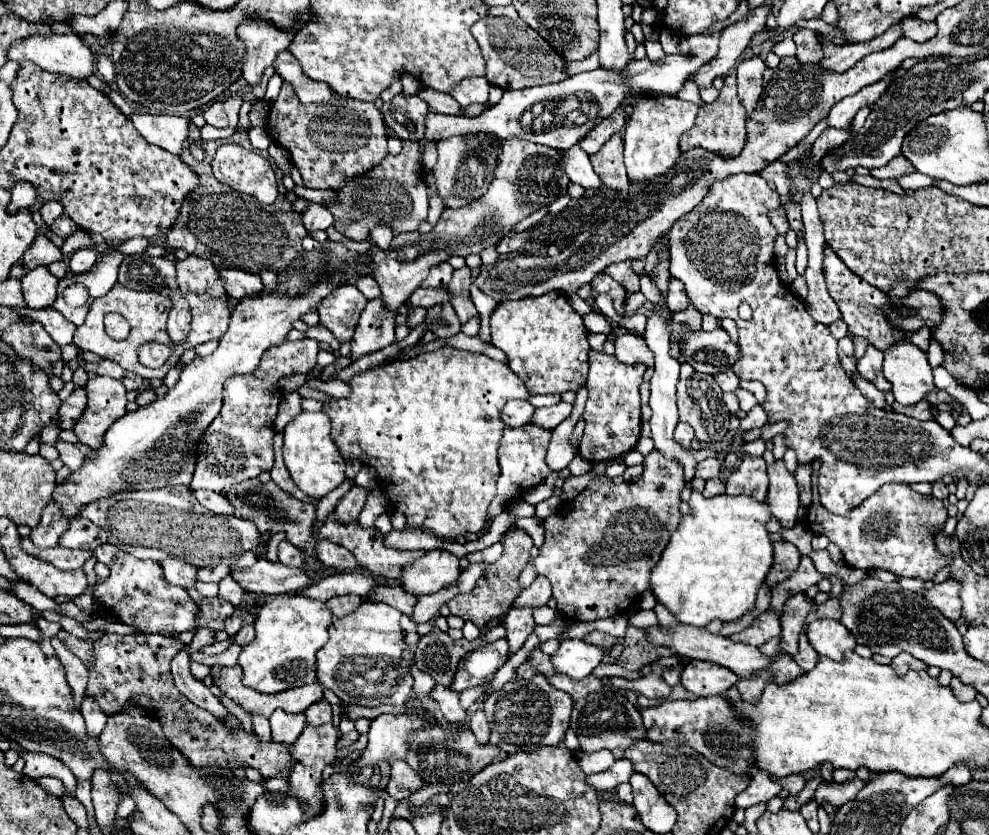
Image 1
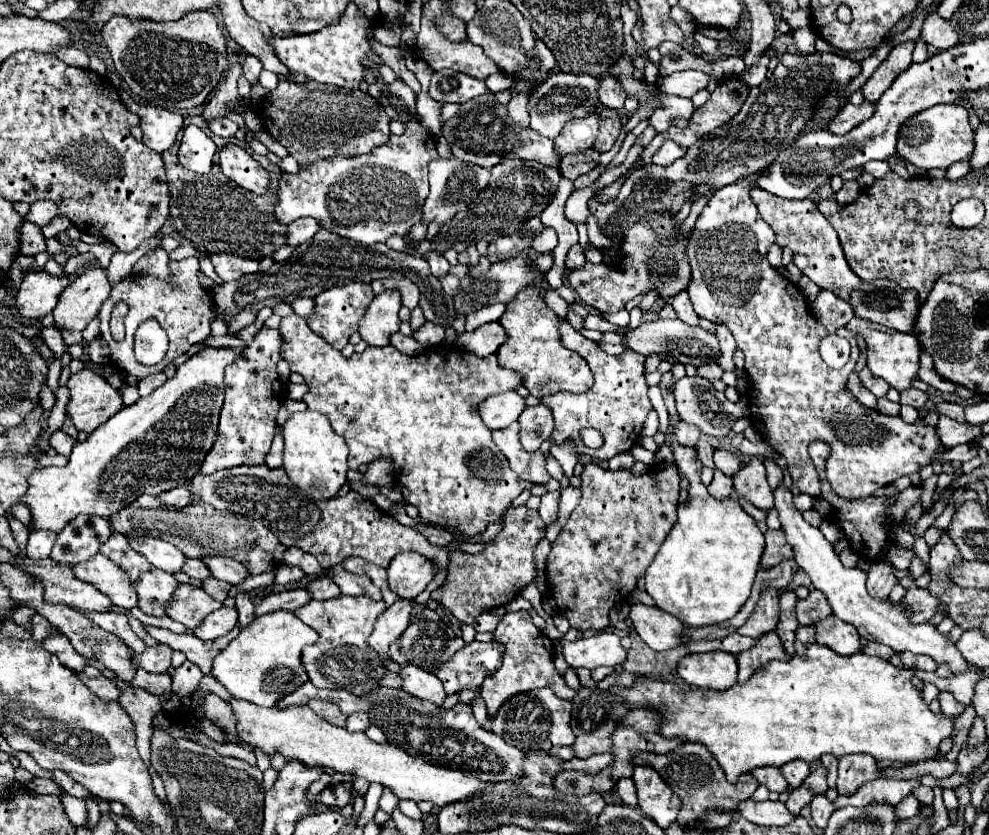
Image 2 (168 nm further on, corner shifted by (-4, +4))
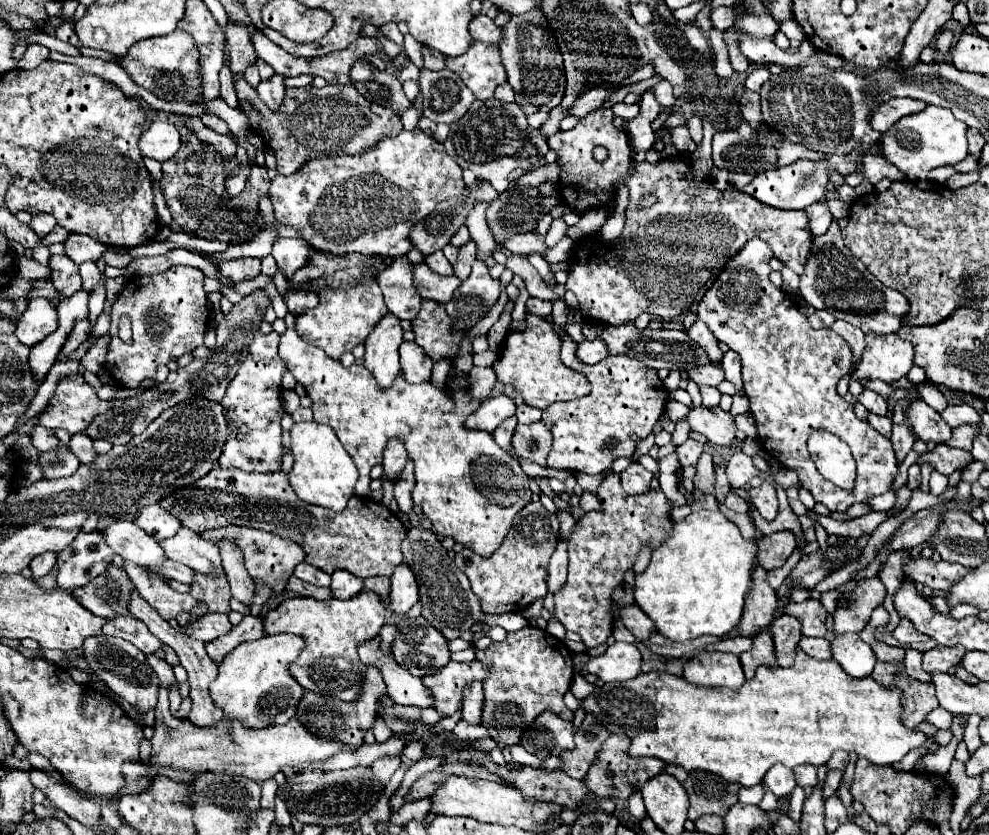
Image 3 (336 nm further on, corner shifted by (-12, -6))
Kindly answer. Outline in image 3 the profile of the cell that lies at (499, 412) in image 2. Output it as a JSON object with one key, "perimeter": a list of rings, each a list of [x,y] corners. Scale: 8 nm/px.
{"perimeter":[[[495,395],[491,399],[483,401],[479,405],[479,409],[469,415],[469,419],[465,421],[465,427],[493,433],[493,429],[501,421],[511,417],[513,413],[515,413],[515,403],[507,395]]]}

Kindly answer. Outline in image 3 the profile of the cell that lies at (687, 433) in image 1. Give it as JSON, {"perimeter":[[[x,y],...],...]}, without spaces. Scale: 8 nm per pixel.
{"perimeter":[[[687,439],[683,445],[677,447],[677,457],[679,457],[679,463],[683,467],[697,465],[697,459],[699,459],[701,453],[703,453],[703,445],[697,443],[697,441],[693,441],[693,439]]]}

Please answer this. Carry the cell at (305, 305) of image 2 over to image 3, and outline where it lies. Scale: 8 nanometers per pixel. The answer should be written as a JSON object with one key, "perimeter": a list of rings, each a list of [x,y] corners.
{"perimeter":[[[297,285],[285,293],[283,301],[285,301],[289,313],[293,313],[293,315],[301,315],[319,303],[315,293],[309,293],[309,289],[297,289]]]}

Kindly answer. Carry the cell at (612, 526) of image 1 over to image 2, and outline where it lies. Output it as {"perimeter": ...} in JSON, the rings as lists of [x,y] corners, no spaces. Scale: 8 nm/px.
{"perimeter":[[[587,463],[583,467],[583,473],[581,473],[581,501],[579,505],[575,507],[575,511],[571,513],[567,525],[561,529],[559,537],[553,541],[553,549],[549,553],[549,559],[547,559],[547,585],[549,585],[549,591],[561,611],[563,617],[567,617],[567,621],[571,623],[571,627],[579,629],[579,631],[587,631],[587,629],[605,629],[609,625],[609,611],[615,607],[617,601],[625,601],[633,589],[637,587],[637,579],[645,575],[647,567],[651,565],[653,557],[657,555],[661,543],[665,541],[665,537],[669,535],[669,531],[673,529],[673,523],[677,519],[677,499],[679,499],[679,471],[675,465],[665,465],[665,467],[657,467],[653,471],[647,471],[643,475],[633,475],[631,471],[609,471],[609,469],[603,469],[599,467],[597,463]]]}

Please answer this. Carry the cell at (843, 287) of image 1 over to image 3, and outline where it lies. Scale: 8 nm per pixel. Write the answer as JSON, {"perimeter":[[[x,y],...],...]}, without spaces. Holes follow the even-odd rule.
{"perimeter":[[[597,109],[589,115],[581,117],[579,123],[569,131],[559,131],[551,137],[547,137],[547,145],[557,153],[557,165],[561,167],[559,177],[559,193],[567,207],[571,207],[573,213],[583,215],[589,209],[603,207],[609,215],[615,211],[615,191],[625,185],[629,189],[629,207],[625,211],[625,229],[617,237],[613,245],[601,245],[599,239],[583,239],[577,243],[577,249],[573,251],[573,267],[569,271],[569,279],[565,283],[565,289],[573,291],[579,301],[579,313],[587,321],[601,321],[605,325],[625,325],[633,323],[641,313],[649,313],[657,319],[671,321],[681,313],[691,311],[701,297],[709,291],[709,285],[715,283],[719,273],[725,269],[725,263],[733,253],[741,251],[745,241],[759,237],[763,239],[771,251],[773,257],[779,259],[785,267],[793,269],[797,275],[803,273],[805,261],[811,251],[811,233],[809,233],[809,219],[805,211],[781,211],[773,209],[769,205],[759,203],[757,199],[727,187],[725,191],[715,189],[709,183],[709,177],[703,179],[699,187],[695,187],[695,175],[691,169],[691,157],[667,157],[659,159],[657,163],[635,163],[631,159],[631,145],[627,131],[615,129],[613,123],[613,111],[611,109]],[[597,145],[605,145],[609,151],[607,161],[597,163],[593,159],[593,149]],[[653,191],[657,195],[657,203],[647,209],[637,209],[639,199]],[[637,243],[641,243],[641,253],[637,251]]]}

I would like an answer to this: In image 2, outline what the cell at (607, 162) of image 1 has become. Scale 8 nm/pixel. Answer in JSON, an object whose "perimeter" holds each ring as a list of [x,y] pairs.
{"perimeter":[[[589,149],[589,151],[583,151],[583,153],[575,153],[575,155],[569,155],[567,159],[563,159],[563,163],[559,165],[561,169],[561,175],[565,179],[571,179],[575,181],[579,175],[583,173],[589,173],[597,161],[599,161],[599,155],[595,149]]]}

